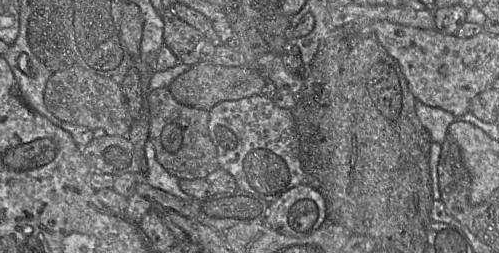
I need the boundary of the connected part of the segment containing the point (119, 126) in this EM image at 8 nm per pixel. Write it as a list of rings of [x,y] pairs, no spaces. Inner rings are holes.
[[[71,66],[53,73],[43,93],[46,108],[63,122],[81,125],[94,131],[103,129],[111,136],[127,136],[132,125],[120,85],[109,77],[96,74],[81,66]]]

